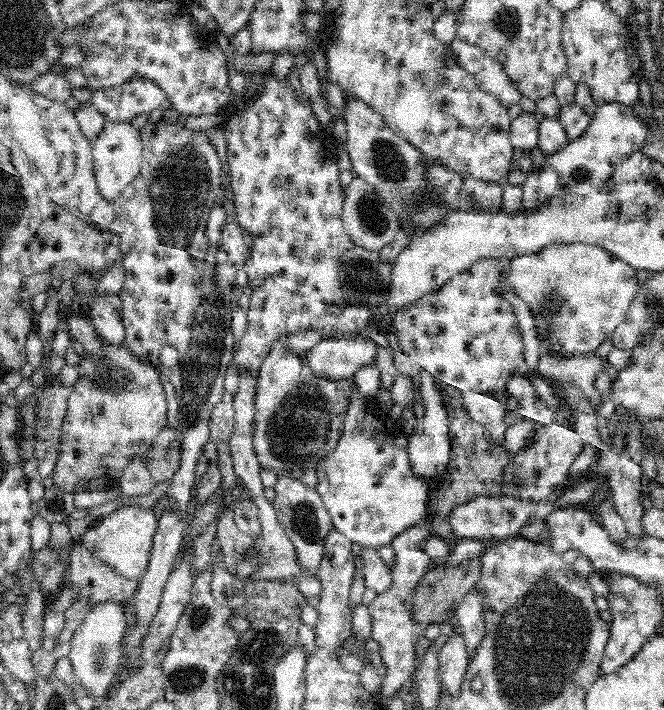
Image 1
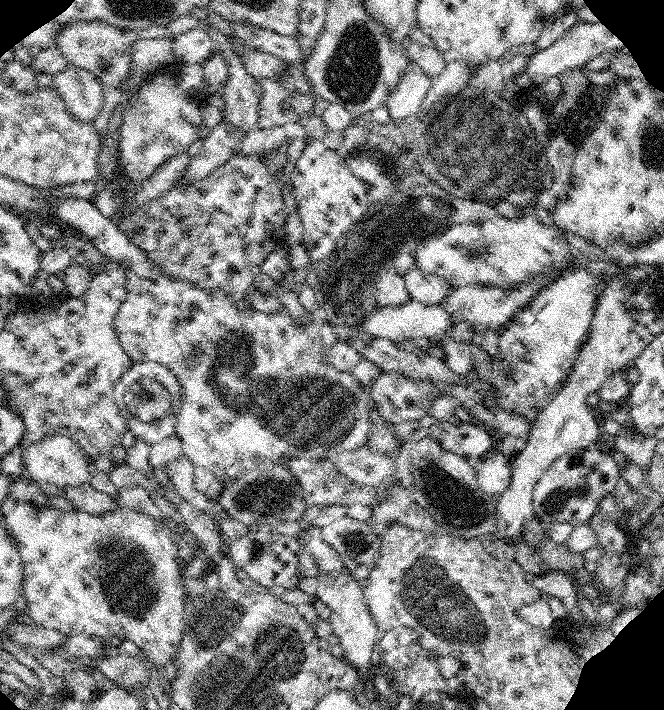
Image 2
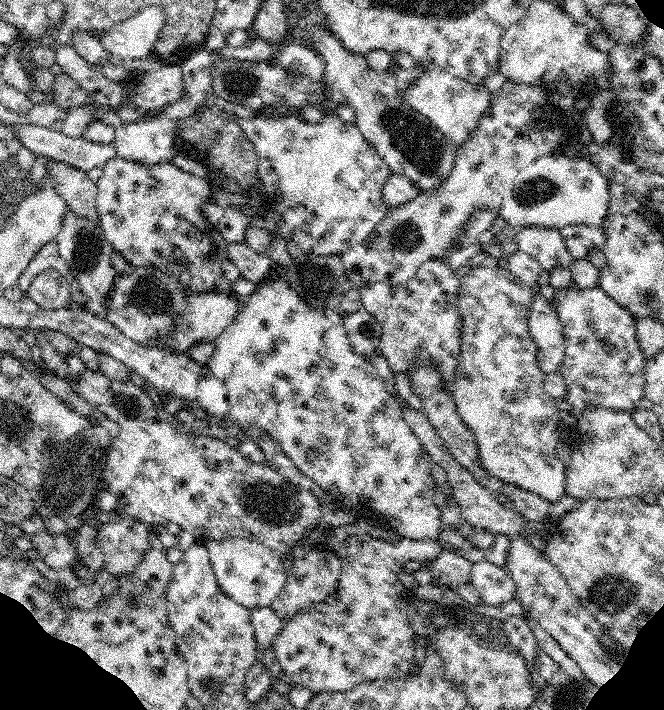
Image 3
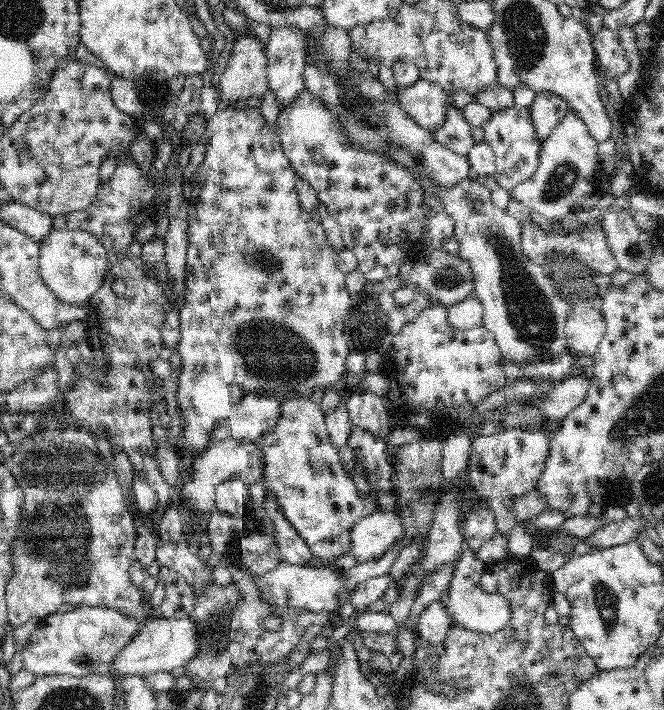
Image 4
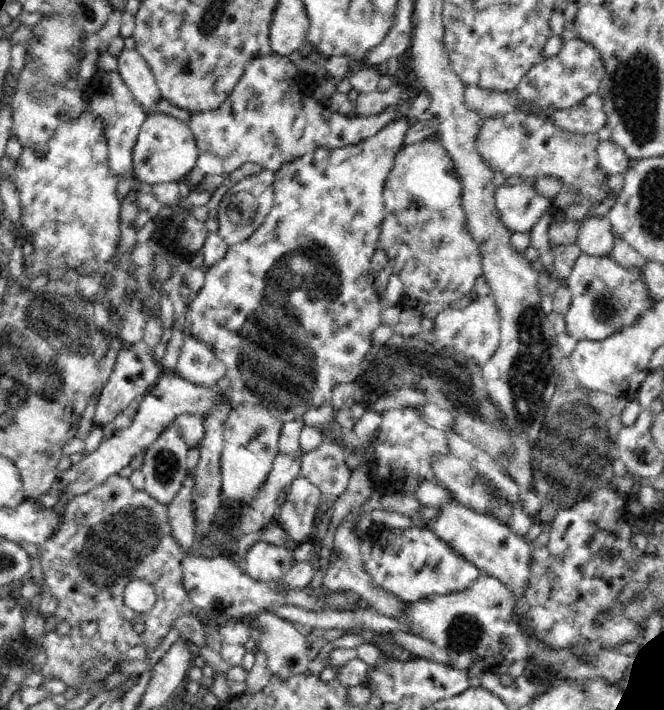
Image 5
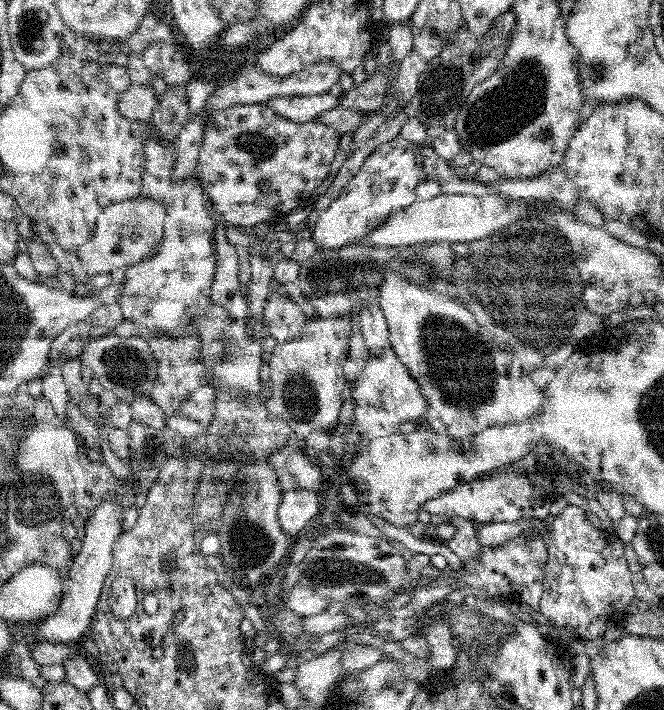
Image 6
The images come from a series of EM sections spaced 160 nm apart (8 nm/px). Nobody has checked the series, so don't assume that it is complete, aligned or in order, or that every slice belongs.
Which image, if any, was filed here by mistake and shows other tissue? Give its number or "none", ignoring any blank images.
none

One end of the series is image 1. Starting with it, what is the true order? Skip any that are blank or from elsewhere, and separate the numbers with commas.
1, 3, 4, 5, 2, 6

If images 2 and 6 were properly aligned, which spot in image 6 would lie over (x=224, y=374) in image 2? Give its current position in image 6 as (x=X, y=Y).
(x=188, y=261)

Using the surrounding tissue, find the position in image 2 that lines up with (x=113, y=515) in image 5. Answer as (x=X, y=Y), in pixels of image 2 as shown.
(x=402, y=595)

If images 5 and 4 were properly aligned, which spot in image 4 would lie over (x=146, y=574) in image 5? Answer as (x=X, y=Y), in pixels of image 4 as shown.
(x=266, y=609)

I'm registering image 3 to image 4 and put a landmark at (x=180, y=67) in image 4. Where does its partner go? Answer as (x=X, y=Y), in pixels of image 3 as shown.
(x=466, y=589)

